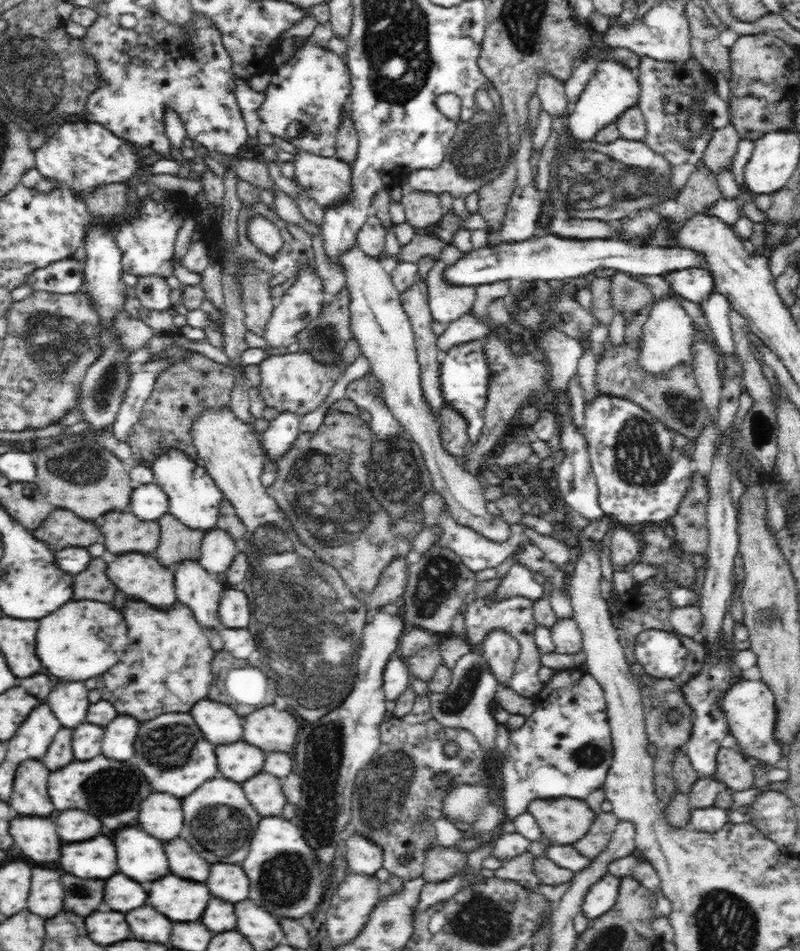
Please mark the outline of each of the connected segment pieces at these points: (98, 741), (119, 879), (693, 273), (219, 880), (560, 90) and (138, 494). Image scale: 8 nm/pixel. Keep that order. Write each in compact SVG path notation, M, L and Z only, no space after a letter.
M82 723L72 729L72 750L75 761L91 760L101 755L105 728L94 723Z
M114 874L110 880L106 880L104 902L110 906L110 910L130 912L140 904L146 904L146 898L146 890L124 874Z
M686 268L666 272L663 275L666 282L668 282L668 276L673 276L673 280L676 280L673 288L680 296L698 305L709 300L709 297L716 292L715 278L707 268Z
M214 864L206 884L214 896L228 902L242 902L250 894L250 879L240 866Z
M542 72L536 86L536 92L541 101L541 106L551 117L564 118L571 114L572 107L566 98L565 83L556 77Z
M142 484L132 492L132 512L140 520L158 520L168 513L168 495L160 485Z

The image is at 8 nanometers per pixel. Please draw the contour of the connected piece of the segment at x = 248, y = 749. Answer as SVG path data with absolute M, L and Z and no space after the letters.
M246 742L218 746L216 756L218 756L218 768L222 776L228 776L230 780L236 780L236 782L244 782L260 774L266 760L264 750L254 748L252 744L246 744Z

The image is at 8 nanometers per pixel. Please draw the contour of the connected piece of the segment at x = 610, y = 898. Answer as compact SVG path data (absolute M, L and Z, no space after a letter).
M606 873L602 878L592 884L584 895L582 914L586 919L596 919L610 911L617 901L621 878Z

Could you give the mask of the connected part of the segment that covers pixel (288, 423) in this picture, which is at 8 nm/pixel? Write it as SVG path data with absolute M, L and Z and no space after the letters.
M281 412L275 419L269 422L268 430L260 434L260 441L270 462L278 462L292 444L302 438L299 423L302 415L293 412Z

